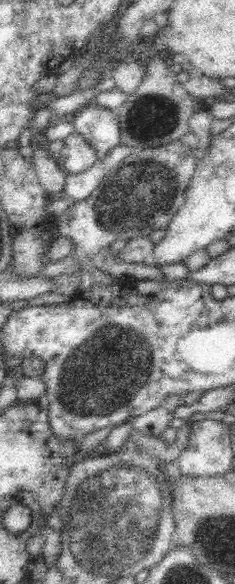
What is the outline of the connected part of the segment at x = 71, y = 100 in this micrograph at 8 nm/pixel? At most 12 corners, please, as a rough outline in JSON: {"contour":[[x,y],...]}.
{"contour":[[113,77],[91,87],[64,92],[47,105],[58,116],[73,116],[100,90],[115,87]]}

